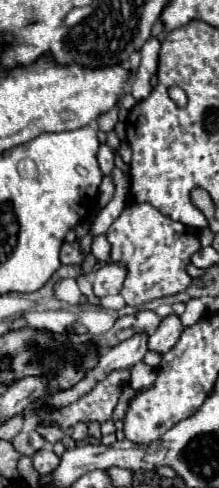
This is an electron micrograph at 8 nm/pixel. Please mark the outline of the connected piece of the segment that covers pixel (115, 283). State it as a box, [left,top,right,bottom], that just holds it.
[96,263,126,299]

